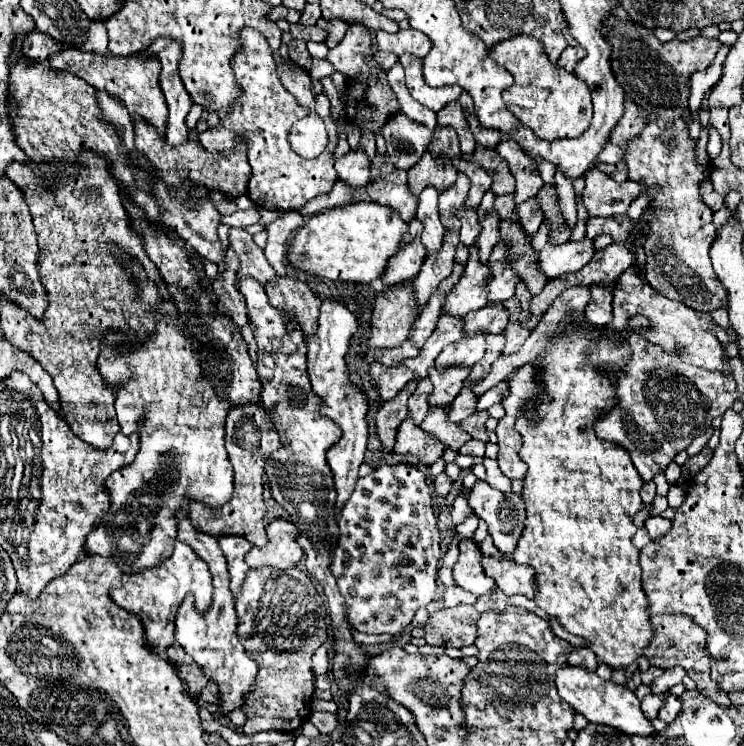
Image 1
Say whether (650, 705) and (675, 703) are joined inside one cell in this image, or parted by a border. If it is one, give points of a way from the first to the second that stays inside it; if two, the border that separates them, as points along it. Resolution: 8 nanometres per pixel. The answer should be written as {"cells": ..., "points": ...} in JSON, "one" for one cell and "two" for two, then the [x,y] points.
{"cells":"two","points":[[658,717],[659,710],[663,707],[663,704],[667,701],[667,698],[669,698],[670,695]]}

